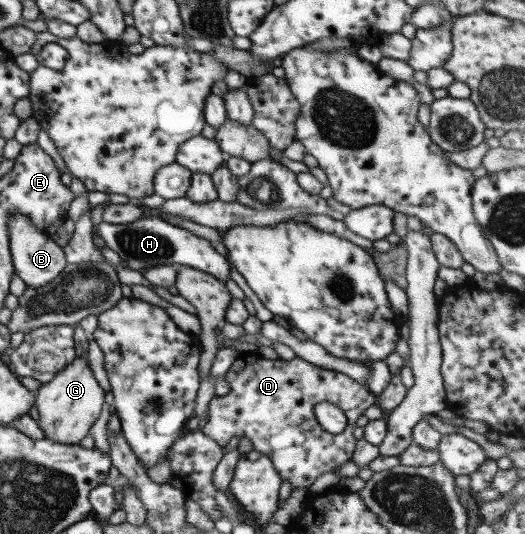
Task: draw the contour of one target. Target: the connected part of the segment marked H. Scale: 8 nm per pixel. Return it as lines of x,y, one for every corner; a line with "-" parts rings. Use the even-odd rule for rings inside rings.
145,217
130,224
100,222
95,232
104,239
110,250
118,253
120,260
127,260
132,270
143,272
152,266
182,265
206,272
224,284
231,278
229,260
219,254
211,242
195,236
188,230
173,226
160,217

